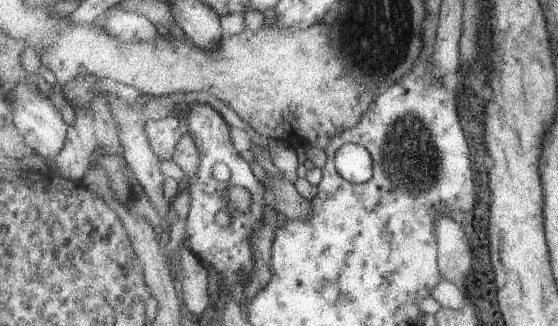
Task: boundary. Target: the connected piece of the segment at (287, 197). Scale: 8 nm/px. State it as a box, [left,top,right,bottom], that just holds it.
[249,161,314,220]

